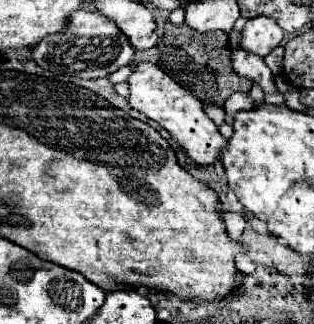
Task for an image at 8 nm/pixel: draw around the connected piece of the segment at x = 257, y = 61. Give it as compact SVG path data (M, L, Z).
M230 45L230 59L232 59L232 67L238 75L260 83L264 93L278 93L274 79L272 79L272 71L266 67L262 57L254 55L254 53L246 53L242 47Z

